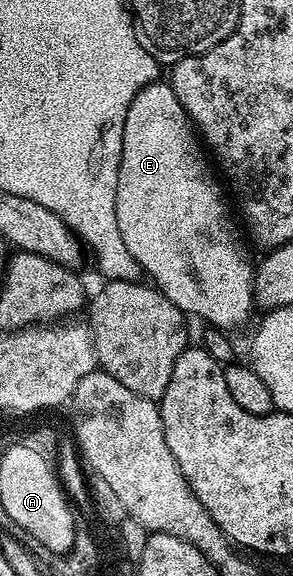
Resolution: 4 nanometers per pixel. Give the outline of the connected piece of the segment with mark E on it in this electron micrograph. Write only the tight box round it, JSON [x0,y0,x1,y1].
[116,80,256,332]

